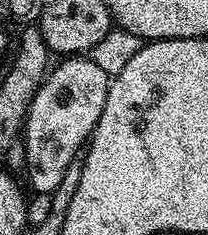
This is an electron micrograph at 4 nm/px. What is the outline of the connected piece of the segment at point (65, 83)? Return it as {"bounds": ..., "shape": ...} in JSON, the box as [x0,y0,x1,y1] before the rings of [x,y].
{"bounds":[24,58,112,193],"shape":[[[66,58],[61,62],[63,64],[55,63],[49,69],[26,114],[24,172],[35,193],[52,193],[56,186],[60,186],[60,182],[64,182],[68,162],[72,162],[72,158],[83,151],[94,127],[100,122],[100,114],[104,114],[104,102],[108,98],[112,79],[110,74],[89,58]]]}

